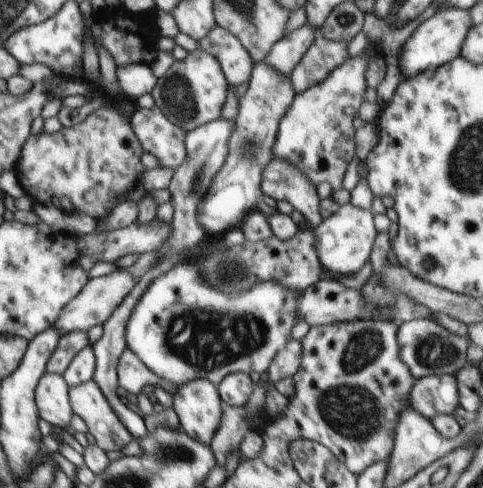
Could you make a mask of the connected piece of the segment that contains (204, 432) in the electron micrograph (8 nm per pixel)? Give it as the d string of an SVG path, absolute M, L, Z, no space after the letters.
M196 379L179 385L172 409L188 436L209 445L221 423L223 403L215 384Z

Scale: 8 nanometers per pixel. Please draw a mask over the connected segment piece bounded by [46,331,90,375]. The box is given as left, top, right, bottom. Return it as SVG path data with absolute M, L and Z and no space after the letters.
M72 331L65 335L62 334L48 360L46 372L62 375L78 352L88 344L90 342L87 331Z

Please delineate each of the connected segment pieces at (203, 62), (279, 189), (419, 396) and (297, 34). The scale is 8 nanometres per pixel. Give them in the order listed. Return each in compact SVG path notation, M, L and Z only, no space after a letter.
M198 48L188 52L183 60L176 59L166 74L157 78L151 94L155 106L160 108L164 116L187 133L210 121L220 119L223 104L230 92L219 60L209 52Z
M276 157L264 169L261 191L276 201L286 201L306 217L307 225L318 226L323 219L320 215L321 198L317 186L294 163Z
M428 375L416 380L409 392L409 404L432 420L436 415L455 416L459 390L455 375Z
M307 22L301 29L284 35L272 45L264 62L282 76L289 77L304 54L313 45L317 32Z

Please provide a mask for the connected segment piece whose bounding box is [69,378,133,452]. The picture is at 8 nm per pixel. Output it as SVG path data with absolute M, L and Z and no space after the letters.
M92 378L88 382L69 387L72 410L78 414L94 436L97 445L106 452L122 450L133 436L116 416L109 400Z

